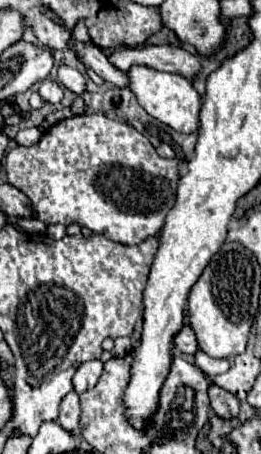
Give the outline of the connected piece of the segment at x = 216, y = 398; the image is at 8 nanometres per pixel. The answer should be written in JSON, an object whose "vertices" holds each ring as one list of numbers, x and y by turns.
{"vertices":[[213,384,209,388,209,398,211,398,211,408,221,420,231,420,239,414,239,400,227,390,221,390,219,386]]}

